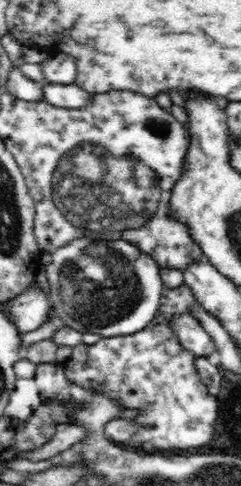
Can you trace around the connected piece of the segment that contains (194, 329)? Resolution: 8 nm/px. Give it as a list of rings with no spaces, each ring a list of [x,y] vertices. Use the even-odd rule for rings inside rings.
[[[189,312],[171,318],[171,324],[182,347],[190,350],[195,356],[207,357],[216,351],[210,332],[204,330],[204,327]]]

